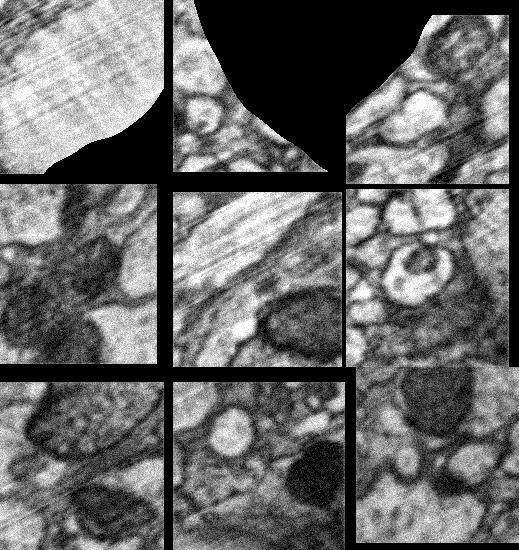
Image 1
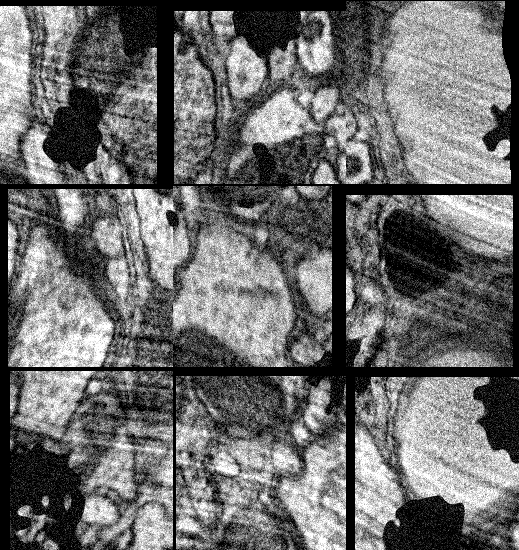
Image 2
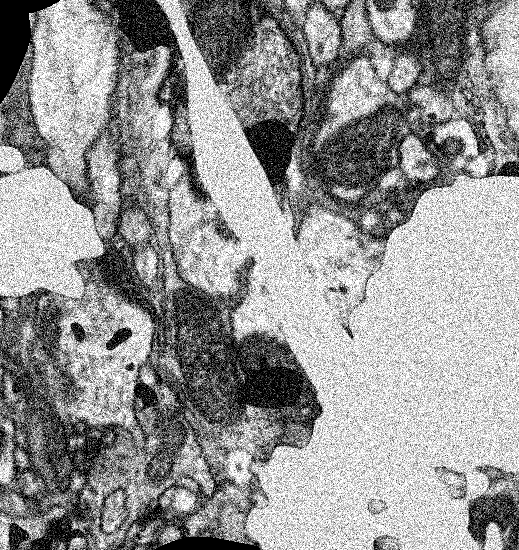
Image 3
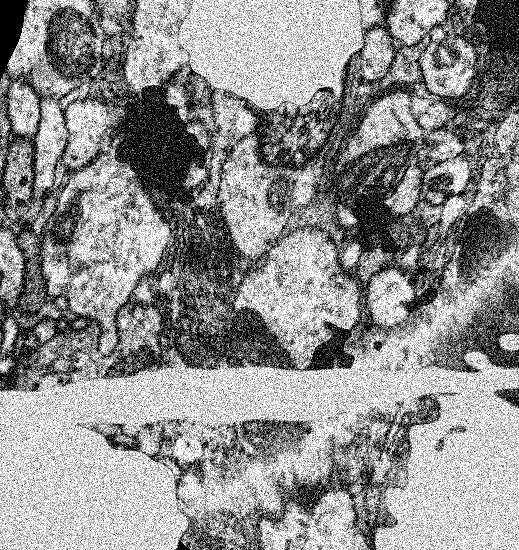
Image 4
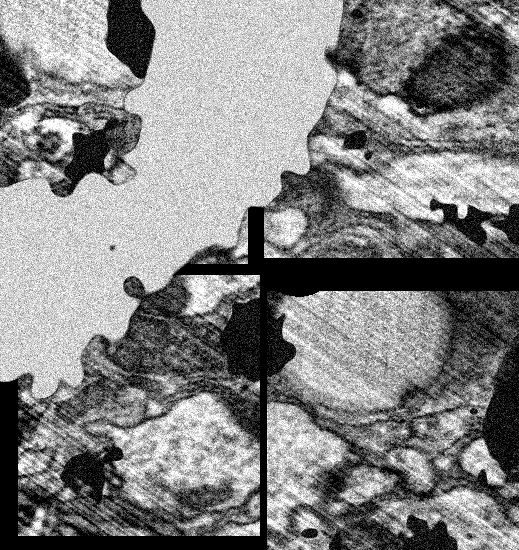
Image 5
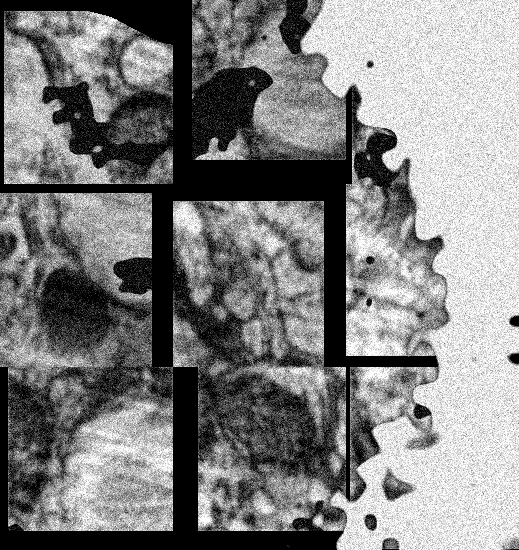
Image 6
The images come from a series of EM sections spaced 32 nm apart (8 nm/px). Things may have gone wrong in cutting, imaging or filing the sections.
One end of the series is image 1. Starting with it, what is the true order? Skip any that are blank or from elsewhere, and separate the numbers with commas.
1, 4, 5, 3, 6, 2

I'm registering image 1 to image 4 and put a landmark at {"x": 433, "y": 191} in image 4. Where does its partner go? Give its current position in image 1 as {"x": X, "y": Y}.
{"x": 316, "y": 391}

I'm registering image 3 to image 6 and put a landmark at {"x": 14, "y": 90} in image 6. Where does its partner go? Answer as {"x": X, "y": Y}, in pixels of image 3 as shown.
{"x": 50, "y": 20}

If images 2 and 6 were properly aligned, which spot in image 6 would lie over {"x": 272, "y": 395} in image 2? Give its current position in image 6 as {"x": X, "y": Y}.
{"x": 298, "y": 413}

